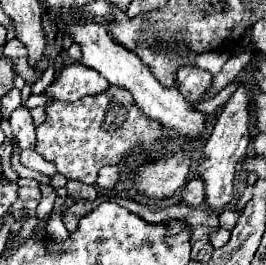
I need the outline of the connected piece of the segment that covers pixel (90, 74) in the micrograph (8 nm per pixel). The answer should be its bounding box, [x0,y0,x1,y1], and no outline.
[45,64,109,102]

